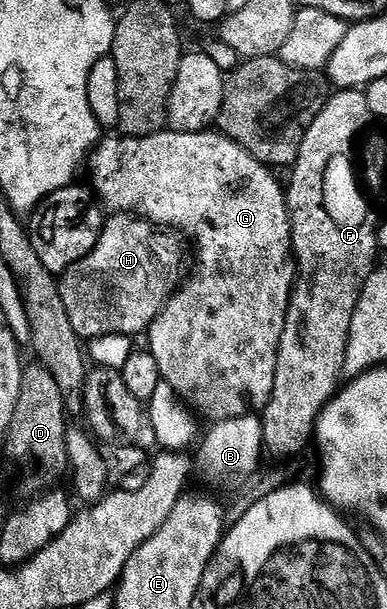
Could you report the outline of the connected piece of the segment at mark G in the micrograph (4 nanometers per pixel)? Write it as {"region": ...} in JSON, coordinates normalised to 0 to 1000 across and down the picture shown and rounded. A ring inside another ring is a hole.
{"region":[[[419,215],[377,225],[328,225],[320,222],[282,222],[251,233],[251,243],[225,259],[230,297],[248,325],[284,351],[341,350],[395,365],[398,371],[424,373],[437,379],[483,388],[499,394],[509,407],[509,443],[486,450],[483,460],[437,489],[421,511],[398,524],[380,542],[385,553],[382,578],[401,583],[401,596],[411,596],[416,624],[450,639],[468,657],[488,667],[501,680],[532,685],[540,695],[610,685],[661,680],[682,673],[700,655],[700,642],[711,635],[711,603],[721,583],[721,563],[731,557],[731,537],[747,509],[747,493],[757,483],[757,463],[767,460],[767,430],[757,427],[757,381],[747,358],[747,333],[739,312],[716,299],[703,276],[682,271],[669,261],[649,256],[628,240],[607,235],[594,225],[568,215],[527,218],[450,218]]]}

